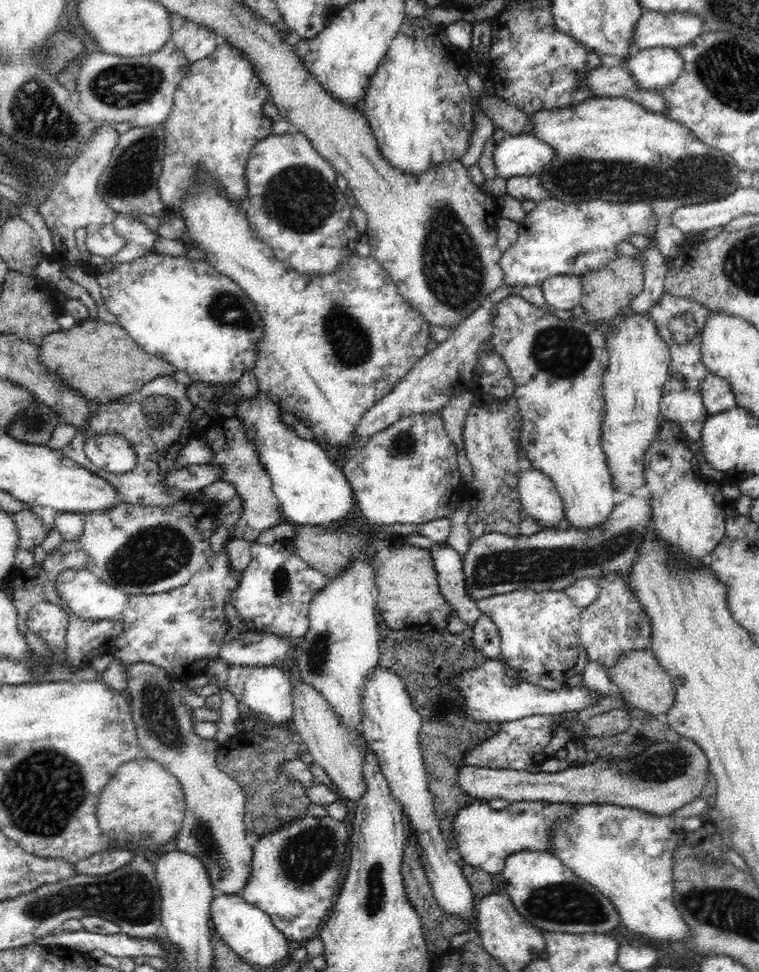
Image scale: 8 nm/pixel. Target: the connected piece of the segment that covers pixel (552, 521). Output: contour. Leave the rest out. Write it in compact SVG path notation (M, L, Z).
M530 468L521 472L518 490L528 517L539 522L544 529L554 529L564 519L564 503L559 492L552 479L542 471Z

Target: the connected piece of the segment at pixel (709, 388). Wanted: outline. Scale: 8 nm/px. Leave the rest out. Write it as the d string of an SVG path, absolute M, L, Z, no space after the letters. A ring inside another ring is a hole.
M708 373L701 384L701 394L708 416L728 412L737 407L735 392L730 383L720 376Z

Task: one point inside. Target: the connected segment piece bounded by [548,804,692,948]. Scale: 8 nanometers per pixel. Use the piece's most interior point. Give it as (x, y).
(625, 853)

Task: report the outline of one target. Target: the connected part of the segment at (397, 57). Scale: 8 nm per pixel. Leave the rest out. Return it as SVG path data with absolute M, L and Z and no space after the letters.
M407 16L404 18L398 34L396 34L388 52L384 55L383 62L369 80L369 85L367 86L361 105L364 115L368 119L368 125L372 127L372 134L376 135L376 146L380 149L380 154L384 155L384 159L388 159L390 165L400 168L400 171L404 171L406 174L414 173L414 175L417 175L418 173L423 173L430 167L435 167L440 163L446 163L452 159L460 159L461 156L464 156L464 153L467 151L469 136L475 127L473 100L467 83L467 76L470 69L473 69L471 59L463 49L448 40L445 25L431 24L426 17Z

